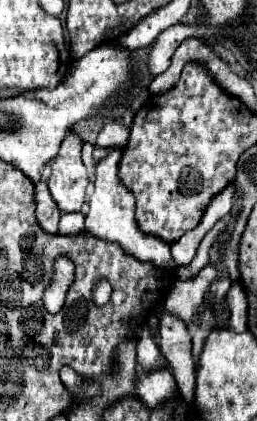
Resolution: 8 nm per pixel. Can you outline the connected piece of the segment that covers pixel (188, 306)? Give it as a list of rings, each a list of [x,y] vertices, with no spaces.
[[[208,263],[196,275],[196,279],[186,279],[186,281],[176,281],[172,285],[170,295],[164,301],[164,309],[186,323],[190,323],[192,315],[196,309],[202,305],[202,297],[210,289],[210,285],[216,278],[216,269],[212,263]]]

